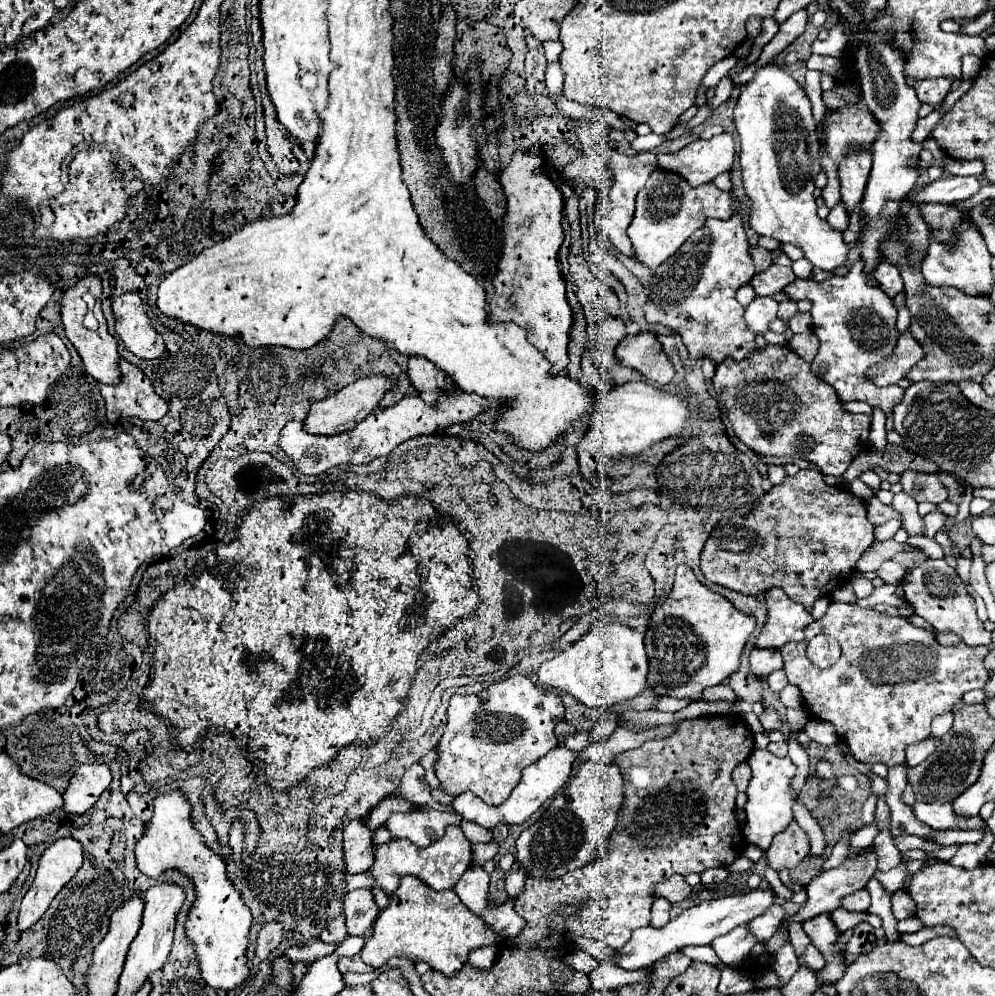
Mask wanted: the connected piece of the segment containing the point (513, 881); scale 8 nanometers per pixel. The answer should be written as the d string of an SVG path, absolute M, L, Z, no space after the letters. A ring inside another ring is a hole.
M520 867L516 871L512 871L508 877L506 877L506 891L512 899L516 899L516 895L522 891L522 885L526 881L526 871Z

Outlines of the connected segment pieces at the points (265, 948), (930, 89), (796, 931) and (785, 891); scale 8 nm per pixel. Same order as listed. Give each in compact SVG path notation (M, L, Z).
M266 923L264 925L264 929L258 933L258 947L256 947L256 955L262 959L262 961L266 961L268 959L268 955L280 945L280 941L282 941L282 929L284 925L282 923Z
M936 77L936 79L926 79L926 81L918 81L916 83L916 93L918 99L922 103L930 103L930 105L938 105L938 101L942 101L946 97L946 93L952 87L952 79L950 77Z
M792 925L790 927L790 943L792 943L796 953L806 951L806 947L808 947L810 942L809 937L804 933L804 929L802 929L802 925Z
M768 867L766 872L765 872L765 876L766 876L766 880L768 881L768 883L770 884L771 888L780 896L783 897L786 901L790 901L790 899L788 899L789 894L791 894L790 897L792 897L793 892L787 887L785 886L777 871L774 871L774 869L772 869L771 867Z

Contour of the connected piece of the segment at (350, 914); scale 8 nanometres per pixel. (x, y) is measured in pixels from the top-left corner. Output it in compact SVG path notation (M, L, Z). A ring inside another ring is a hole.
M356 889L346 895L346 905L344 905L344 915L346 915L346 927L350 935L360 935L364 937L370 929L372 923L378 919L378 913L382 909L378 907L372 889Z

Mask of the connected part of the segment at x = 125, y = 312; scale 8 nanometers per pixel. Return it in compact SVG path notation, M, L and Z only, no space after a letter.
M124 293L112 303L116 333L140 359L156 359L164 353L164 337L154 329L138 293Z

